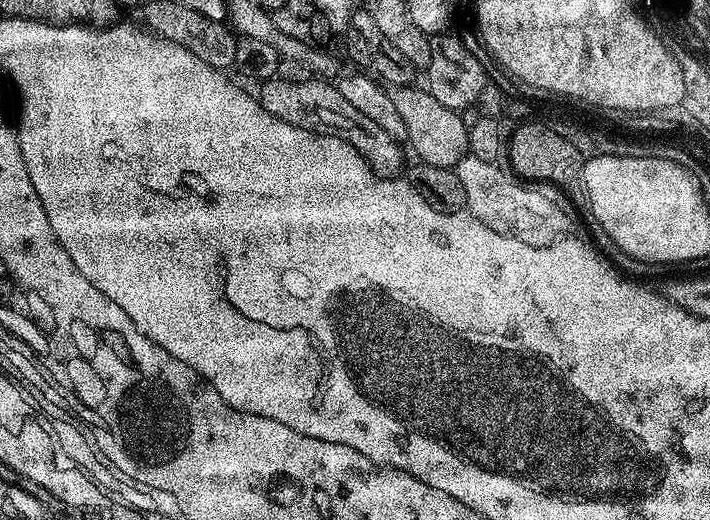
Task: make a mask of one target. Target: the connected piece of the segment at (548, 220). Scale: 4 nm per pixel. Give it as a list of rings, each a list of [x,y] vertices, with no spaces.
[[[471,154],[463,156],[457,162],[454,170],[458,174],[458,182],[462,182],[462,190],[466,190],[467,215],[482,222],[482,226],[503,236],[518,238],[518,242],[526,242],[530,246],[538,246],[539,248],[547,248],[555,240],[569,235],[568,227],[572,224],[572,212],[568,209],[569,197],[553,184],[525,182],[513,175],[507,167],[482,162]]]

